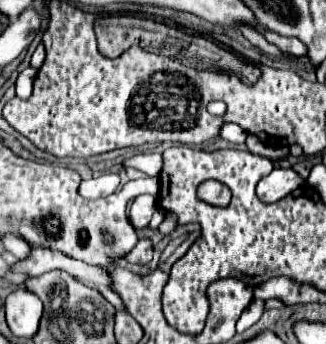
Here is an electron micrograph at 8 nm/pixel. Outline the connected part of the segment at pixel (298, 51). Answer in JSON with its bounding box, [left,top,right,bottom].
[264,32,308,56]

